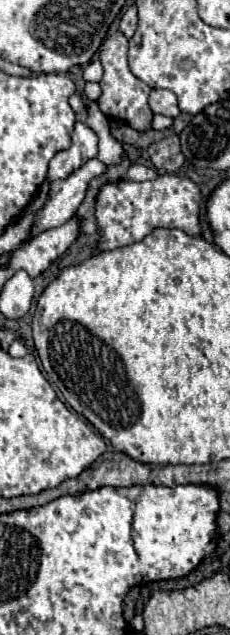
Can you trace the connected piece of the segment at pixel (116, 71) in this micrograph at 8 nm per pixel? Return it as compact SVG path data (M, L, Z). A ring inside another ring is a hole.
M115 32L101 46L99 60L103 64L105 76L99 82L101 84L99 106L101 106L101 112L107 118L119 118L119 120L127 122L133 130L147 132L147 130L151 130L151 120L153 120L153 112L151 112L151 108L147 104L151 88L145 82L141 82L137 76L133 76L133 72L129 70L129 66L127 66L127 44L129 44L129 40L125 38L125 34Z

